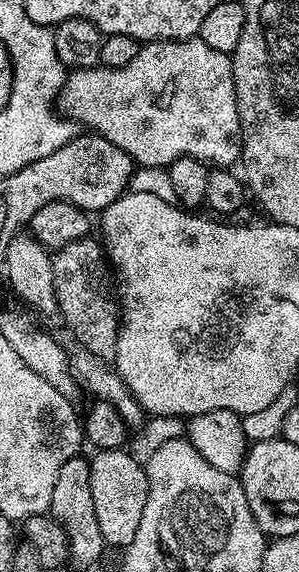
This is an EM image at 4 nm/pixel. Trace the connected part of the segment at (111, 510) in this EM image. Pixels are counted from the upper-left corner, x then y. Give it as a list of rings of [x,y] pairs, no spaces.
[[[122,448],[119,450],[98,450],[89,458],[89,467],[91,468],[91,497],[92,503],[95,504],[95,517],[99,519],[99,532],[103,532],[103,540],[106,547],[124,548],[131,544],[131,540],[135,540],[135,532],[139,528],[139,520],[143,520],[143,508],[147,508],[147,472],[144,465],[140,461],[136,462],[131,455],[128,454],[128,449]]]

